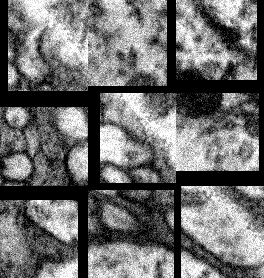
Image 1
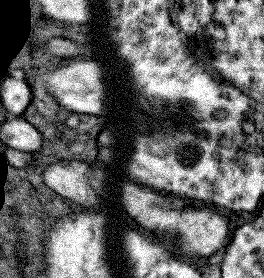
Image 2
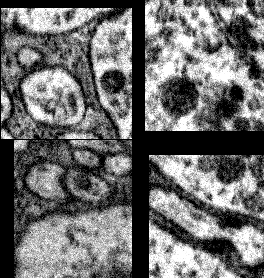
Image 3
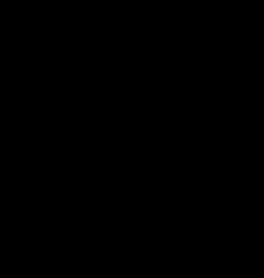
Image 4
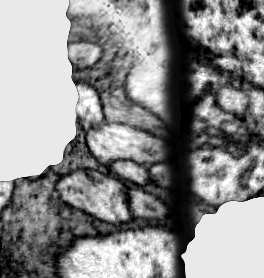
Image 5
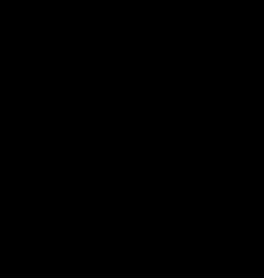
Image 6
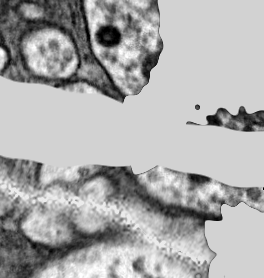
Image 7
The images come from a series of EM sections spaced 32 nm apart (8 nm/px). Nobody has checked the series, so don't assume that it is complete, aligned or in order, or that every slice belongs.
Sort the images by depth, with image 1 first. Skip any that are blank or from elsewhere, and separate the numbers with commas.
1, 5, 7, 2, 3

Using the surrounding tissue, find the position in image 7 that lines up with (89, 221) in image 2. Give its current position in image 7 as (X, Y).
(59, 259)

